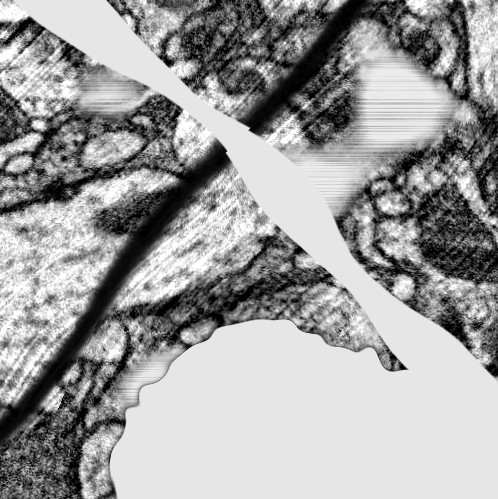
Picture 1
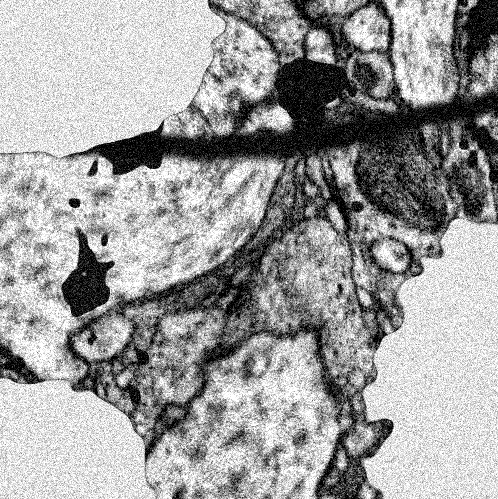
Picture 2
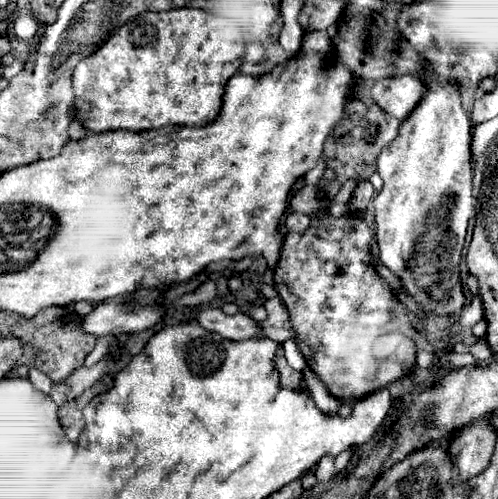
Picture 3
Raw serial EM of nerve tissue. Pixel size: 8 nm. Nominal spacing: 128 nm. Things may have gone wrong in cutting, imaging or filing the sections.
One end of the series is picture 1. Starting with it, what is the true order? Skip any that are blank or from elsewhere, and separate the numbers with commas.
1, 2, 3

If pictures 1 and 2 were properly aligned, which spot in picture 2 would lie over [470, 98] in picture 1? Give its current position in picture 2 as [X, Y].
[400, 90]

